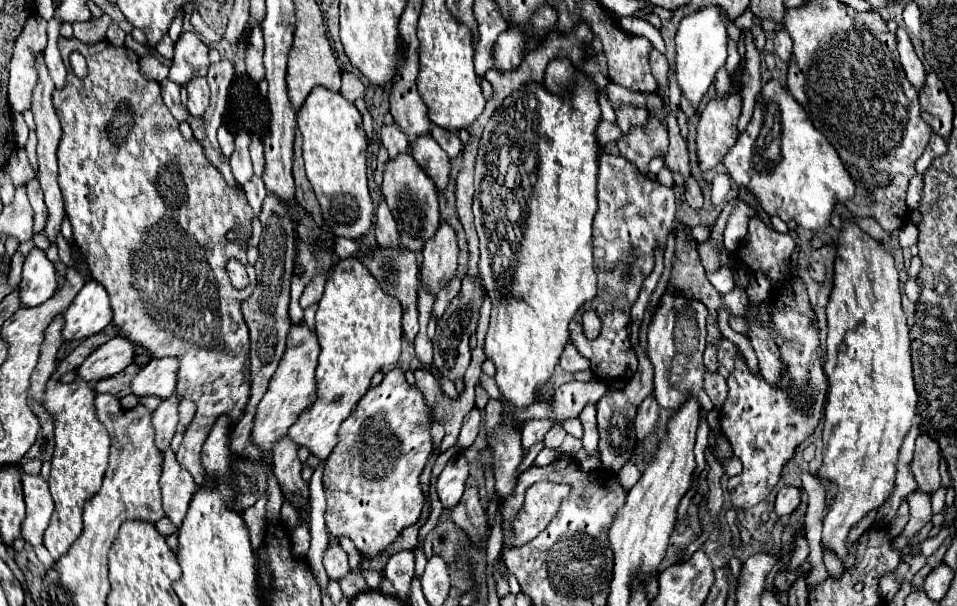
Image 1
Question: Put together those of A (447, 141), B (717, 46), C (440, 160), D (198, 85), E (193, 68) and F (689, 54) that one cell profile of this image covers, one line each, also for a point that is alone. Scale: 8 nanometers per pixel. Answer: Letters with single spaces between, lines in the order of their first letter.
A
B F
C
D
E

